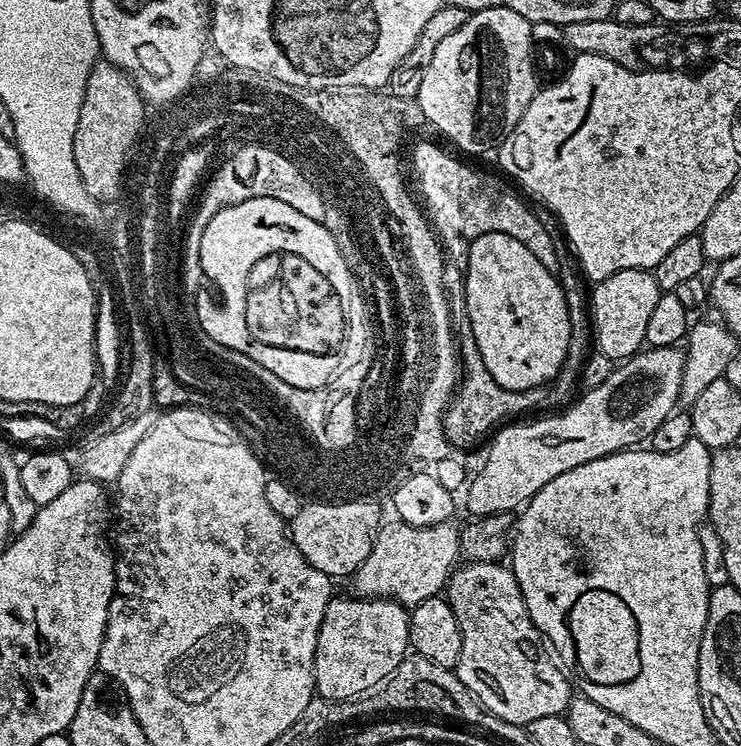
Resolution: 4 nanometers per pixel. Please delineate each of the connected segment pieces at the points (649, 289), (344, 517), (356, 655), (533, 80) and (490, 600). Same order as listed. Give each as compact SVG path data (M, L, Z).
M643 268L622 270L618 274L610 274L610 278L599 281L593 288L596 289L592 292L592 304L590 302L590 324L594 329L595 347L614 362L623 362L629 356L635 356L645 347L646 325L650 319L650 313L654 310L654 306L662 294L655 275Z
M352 504L341 508L300 508L298 514L290 521L290 535L294 546L322 574L333 578L351 577L366 562L366 554L372 553L369 537L376 525L376 512L364 504Z
M337 595L326 606L314 654L315 695L322 700L354 700L370 691L409 655L409 609L395 600Z
M506 7L491 8L473 12L466 26L454 30L447 38L438 42L426 74L422 74L422 86L415 101L420 105L425 121L433 124L452 144L457 144L464 152L488 152L499 149L500 144L518 126L526 106L536 96L538 77L532 65L532 26L533 23L522 14Z
M464 562L448 577L446 599L454 610L454 618L458 618L458 630L462 634L462 650L454 671L466 690L470 690L488 712L511 724L527 726L534 722L534 718L567 713L574 688L565 669L550 655L539 630L534 626L511 567L504 565L503 568L502 565L500 562Z

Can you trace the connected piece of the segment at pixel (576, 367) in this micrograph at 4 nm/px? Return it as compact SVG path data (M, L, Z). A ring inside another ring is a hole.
M576 324L576 340L570 338L568 356L564 360L564 367L561 368L560 375L543 388L515 392L498 386L498 382L494 382L494 378L490 378L490 370L486 370L486 362L482 358L482 354L478 354L478 346L471 338L464 338L464 341L461 339L458 344L458 359L462 365L462 375L459 377L458 387L451 400L448 401L444 412L445 438L453 449L460 450L460 448L468 448L471 444L478 443L484 435L487 437L497 426L508 422L508 412L517 412L520 415L520 408L529 408L532 413L535 413L540 400L544 400L544 404L548 404L548 400L552 400L553 410L563 409L571 404L577 395L581 368L589 353L590 324Z

